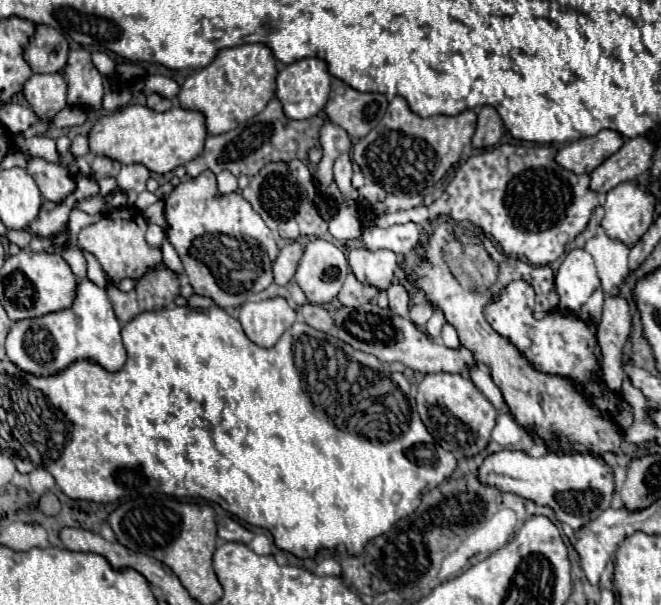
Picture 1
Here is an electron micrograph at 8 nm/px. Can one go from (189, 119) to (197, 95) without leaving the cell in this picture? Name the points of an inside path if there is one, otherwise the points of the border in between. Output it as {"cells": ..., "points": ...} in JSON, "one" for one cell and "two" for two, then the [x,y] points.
{"cells":"two","points":[[177,104],[189,110],[201,111],[206,118],[206,127],[208,135]]}

